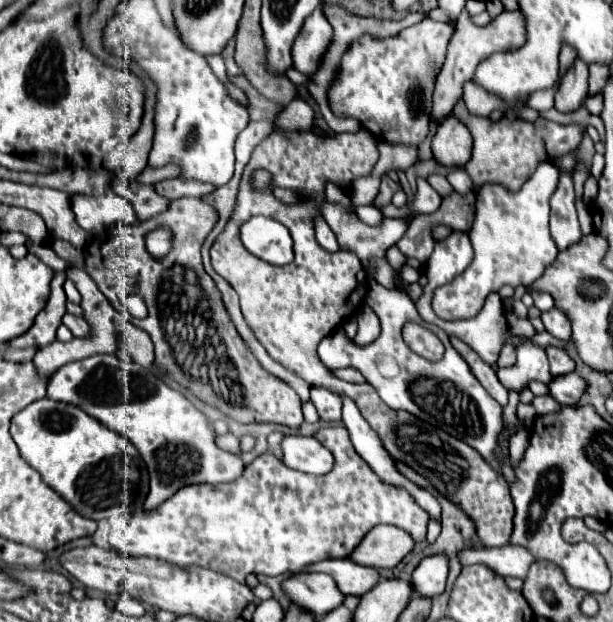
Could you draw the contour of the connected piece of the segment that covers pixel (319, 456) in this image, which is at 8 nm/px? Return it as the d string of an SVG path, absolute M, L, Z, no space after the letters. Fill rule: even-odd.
M290 435L282 441L284 465L296 471L324 475L334 465L334 455L316 437Z

